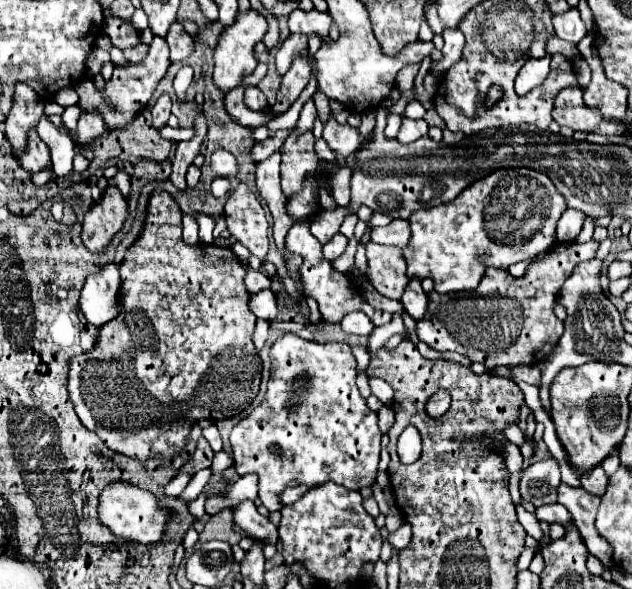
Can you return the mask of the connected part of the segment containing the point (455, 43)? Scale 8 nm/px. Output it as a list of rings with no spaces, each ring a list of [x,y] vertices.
[[[457,26],[457,28],[445,28],[445,30],[443,30],[443,40],[445,40],[445,46],[441,48],[443,60],[433,68],[433,74],[435,74],[437,78],[441,78],[441,74],[445,74],[445,70],[447,70],[453,62],[459,60],[459,54],[461,54],[461,50],[463,50],[463,46],[465,46],[465,36],[463,36],[463,32],[461,32],[459,26]]]

